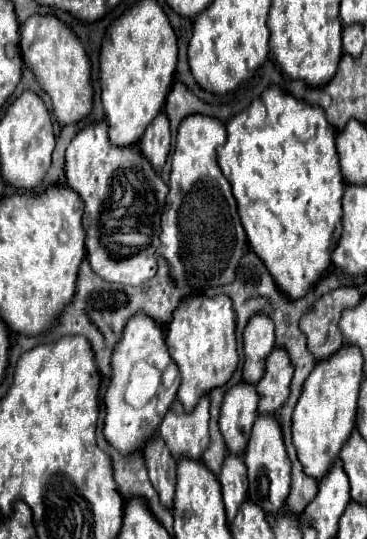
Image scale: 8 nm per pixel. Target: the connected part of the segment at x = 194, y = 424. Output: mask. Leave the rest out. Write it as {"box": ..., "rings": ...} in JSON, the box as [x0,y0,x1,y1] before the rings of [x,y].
{"box":[159,396,209,460],"rings":[[[203,396],[191,412],[185,412],[183,404],[179,400],[175,400],[171,404],[171,408],[167,410],[161,426],[159,426],[159,436],[165,440],[169,452],[173,454],[173,458],[187,456],[187,458],[201,460],[201,456],[203,456],[203,452],[209,444],[209,398]]]}

